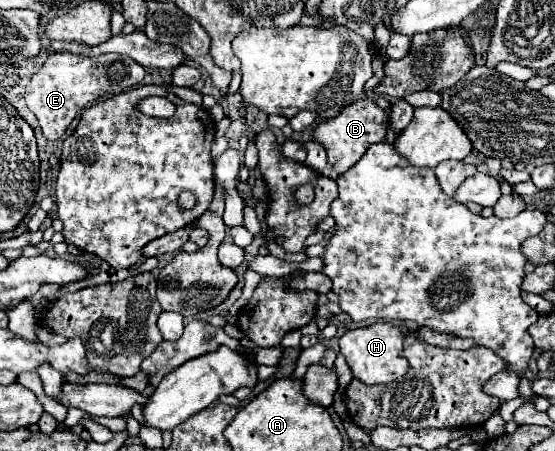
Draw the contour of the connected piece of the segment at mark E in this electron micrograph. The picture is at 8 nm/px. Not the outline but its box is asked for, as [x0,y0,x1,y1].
[25,52,145,140]

